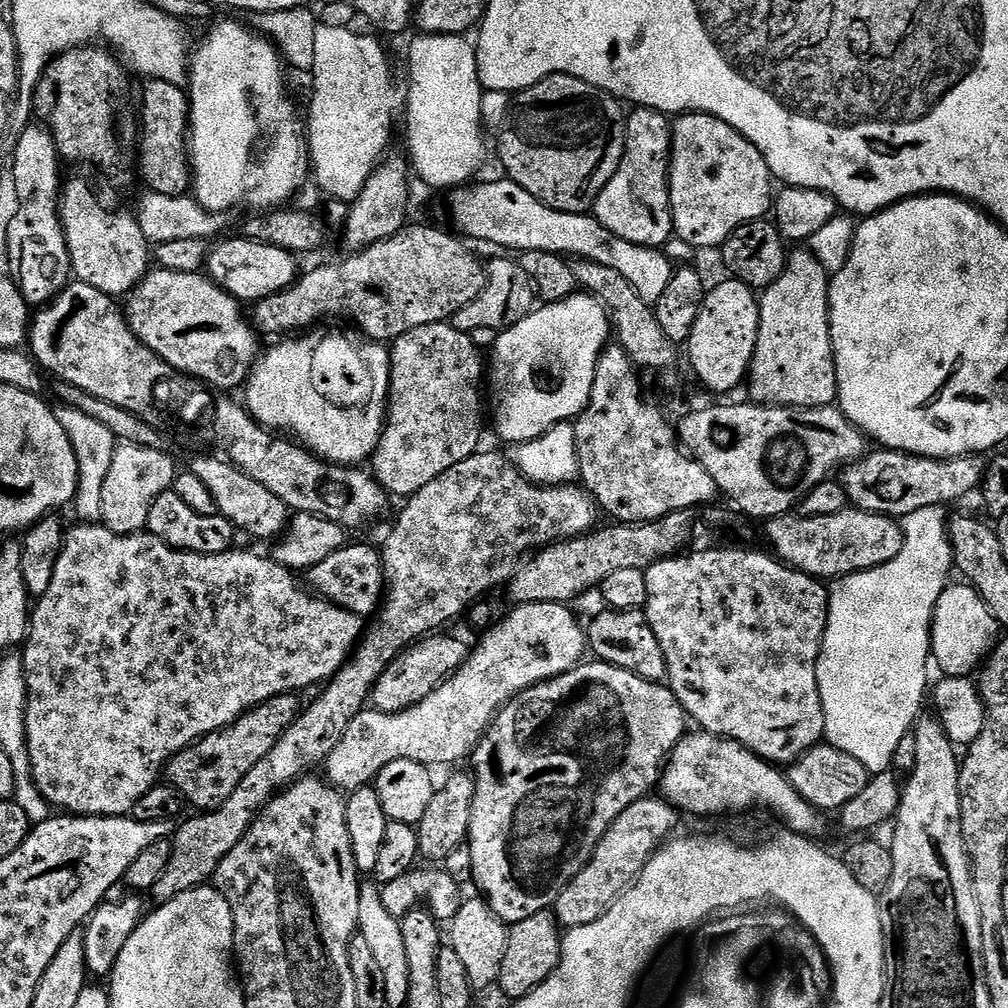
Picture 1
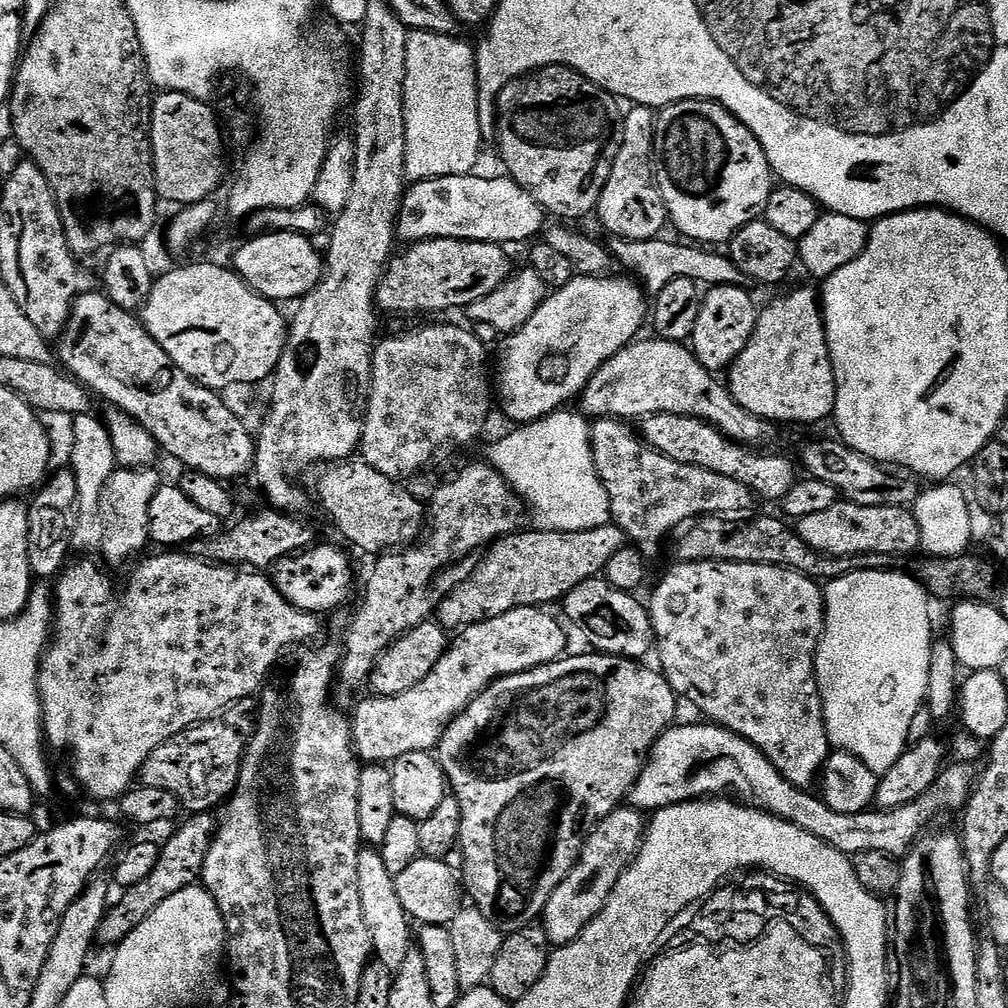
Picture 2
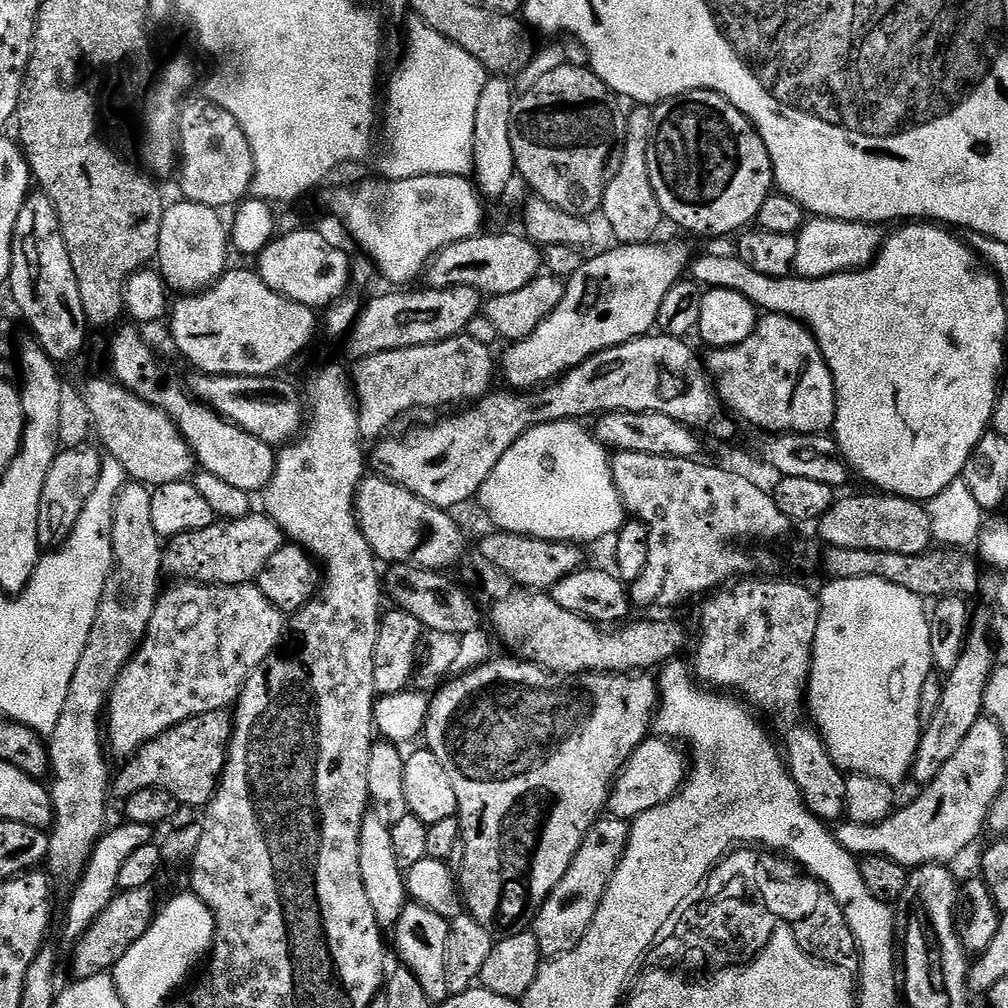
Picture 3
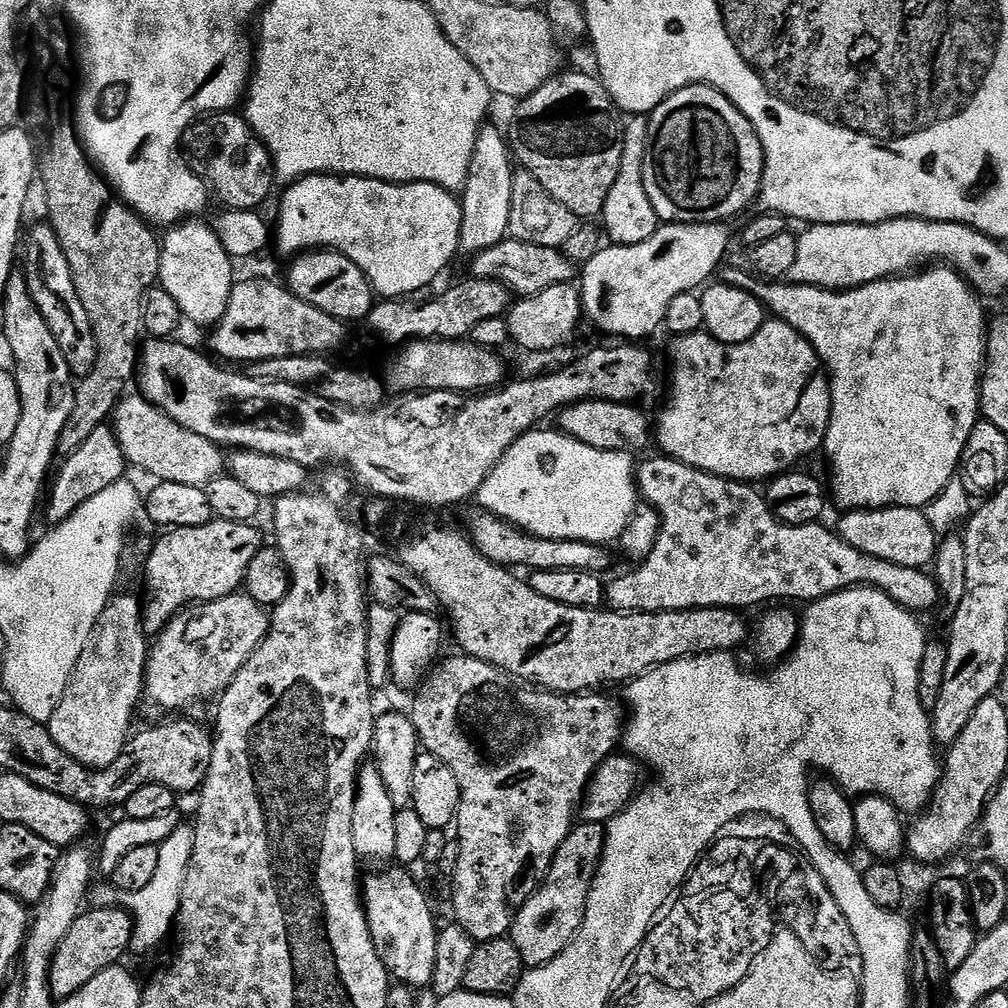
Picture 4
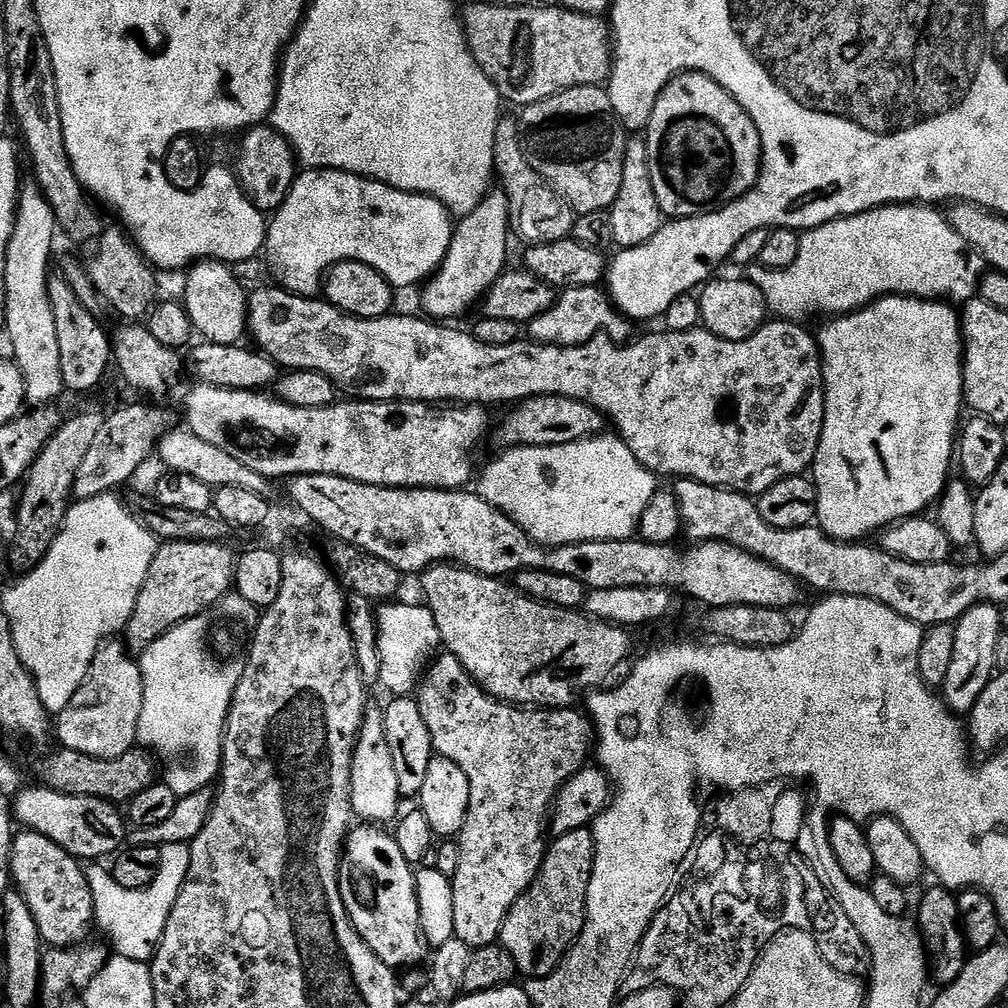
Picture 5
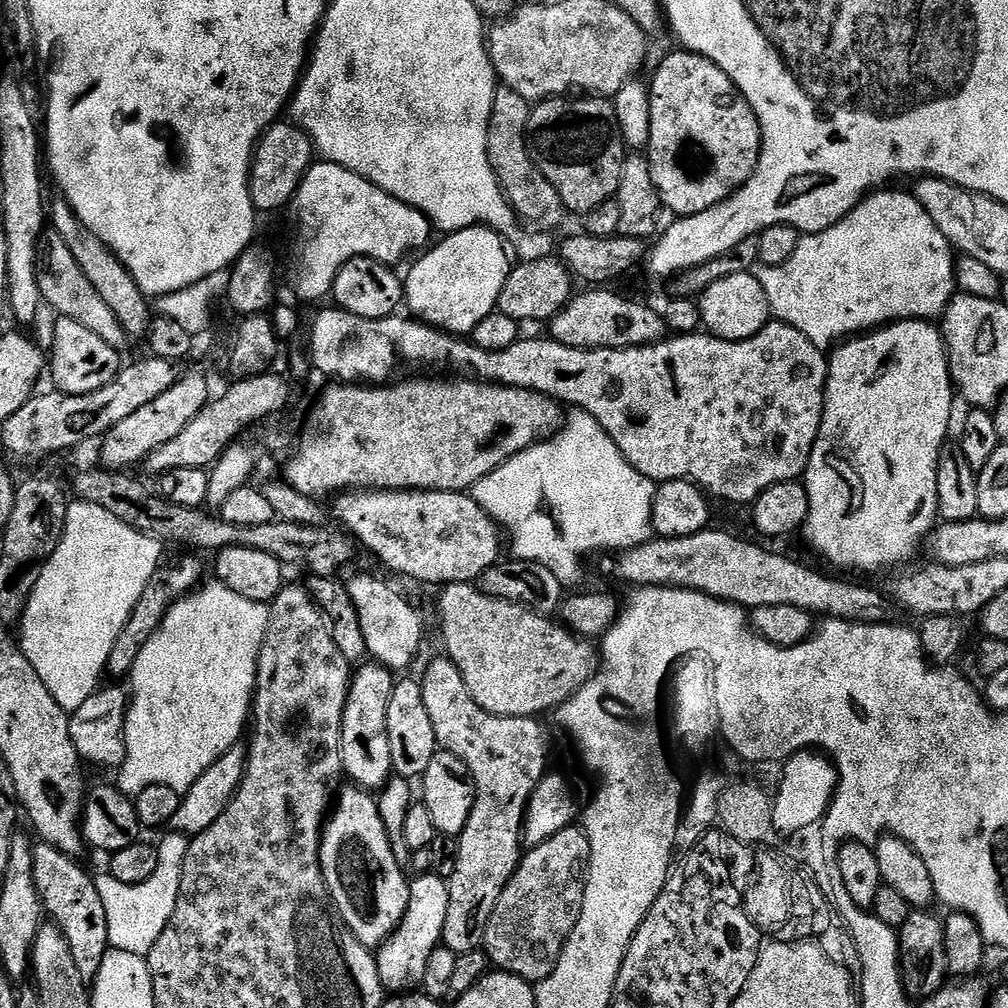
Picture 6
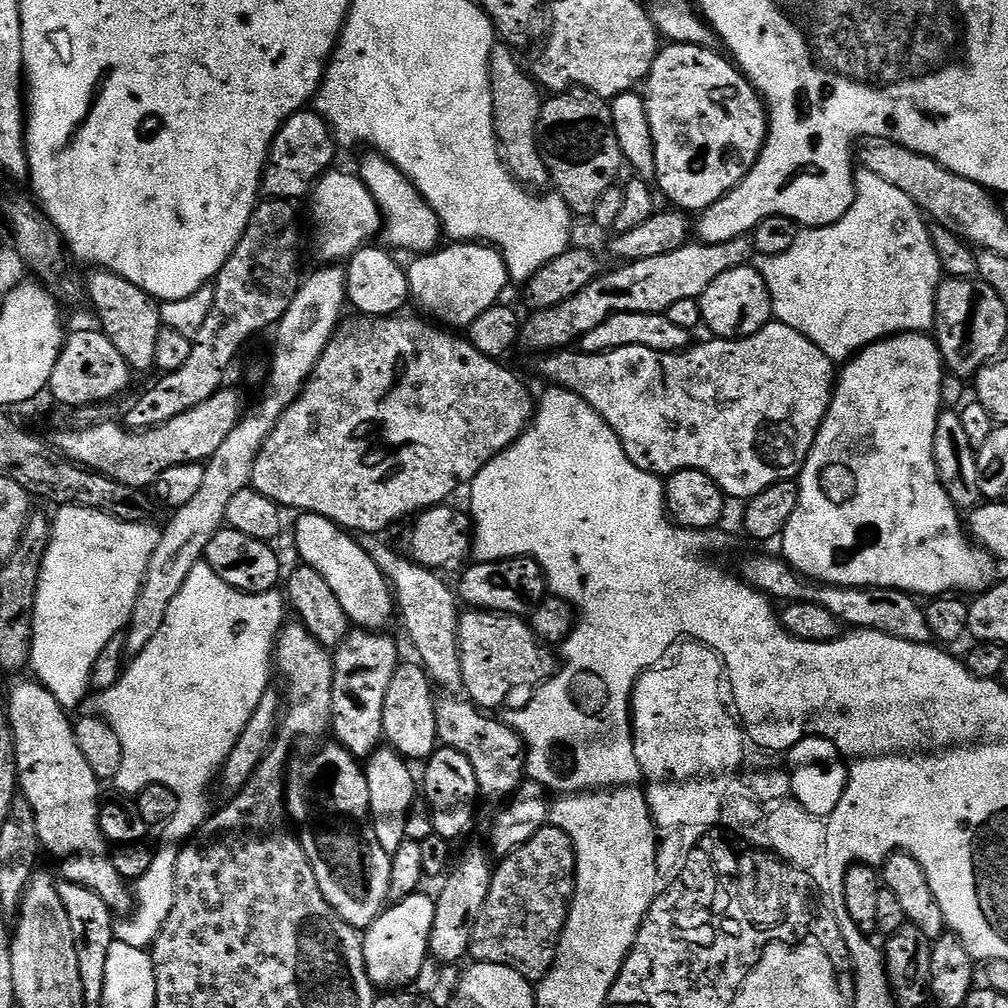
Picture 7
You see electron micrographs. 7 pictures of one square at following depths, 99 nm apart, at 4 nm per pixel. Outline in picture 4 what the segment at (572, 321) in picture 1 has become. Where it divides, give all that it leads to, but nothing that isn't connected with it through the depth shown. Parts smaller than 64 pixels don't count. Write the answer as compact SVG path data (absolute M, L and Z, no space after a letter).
M724 222L715 224L669 224L657 228L656 233L646 242L634 246L604 246L588 264L583 265L578 276L580 303L583 319L588 319L600 332L608 336L624 336L625 341L640 342L643 336L659 329L666 318L666 306L670 298L678 294L696 292L703 289L713 279L712 276L725 263L724 255L728 252L728 228Z

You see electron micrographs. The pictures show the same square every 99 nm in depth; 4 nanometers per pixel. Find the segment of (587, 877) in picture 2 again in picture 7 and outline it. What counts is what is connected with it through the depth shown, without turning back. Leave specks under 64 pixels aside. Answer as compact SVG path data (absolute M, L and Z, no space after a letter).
M545 826L518 850L503 857L495 865L490 882L490 892L478 918L474 922L474 934L470 934L468 956L478 964L510 966L522 974L522 978L539 982L551 970L556 961L556 951L564 933L568 909L572 907L572 895L576 893L576 851L570 838L555 826Z

